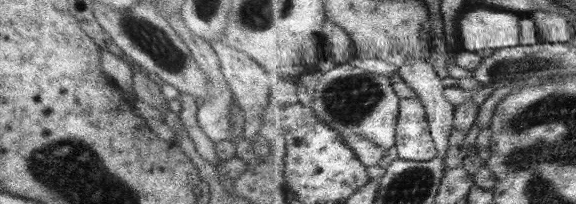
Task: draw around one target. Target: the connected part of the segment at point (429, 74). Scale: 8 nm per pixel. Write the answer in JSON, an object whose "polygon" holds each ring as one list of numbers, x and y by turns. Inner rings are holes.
{"polygon":[[423,58,405,61,398,69,400,78,423,101,426,113,430,119,430,126,435,144,438,147,438,157,446,162,449,140,456,117,455,104,443,97,441,78,437,76,433,64]]}

